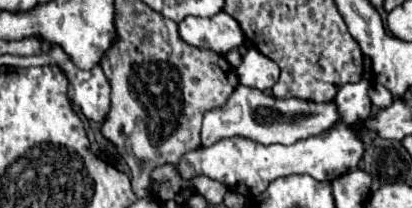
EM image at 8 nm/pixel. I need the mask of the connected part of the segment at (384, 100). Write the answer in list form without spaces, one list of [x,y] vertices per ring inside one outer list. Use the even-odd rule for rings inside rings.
[[[378,82],[374,83],[373,86],[370,86],[368,94],[371,94],[371,102],[373,102],[373,106],[379,108],[379,110],[389,108],[389,106],[393,104],[393,98],[391,98],[389,90],[383,88],[383,86],[379,86]]]

